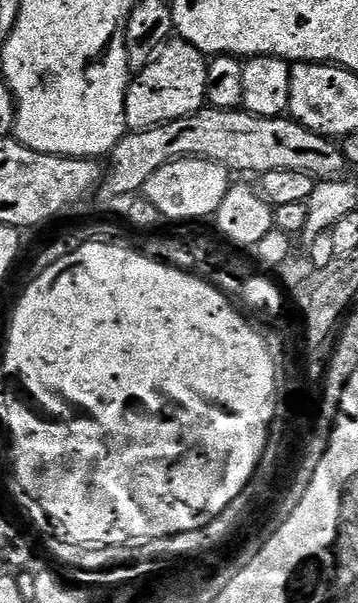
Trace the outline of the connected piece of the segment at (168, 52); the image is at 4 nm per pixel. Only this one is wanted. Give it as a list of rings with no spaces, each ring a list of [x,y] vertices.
[[[170,39],[165,42],[157,58],[130,80],[129,90],[125,92],[125,124],[133,131],[166,125],[175,119],[183,119],[187,115],[198,113],[200,109],[206,108],[208,96],[209,61],[206,54],[200,53],[189,41]]]

